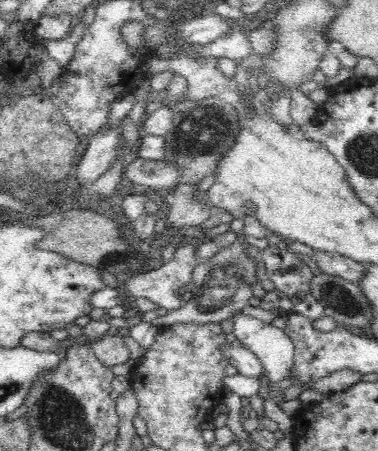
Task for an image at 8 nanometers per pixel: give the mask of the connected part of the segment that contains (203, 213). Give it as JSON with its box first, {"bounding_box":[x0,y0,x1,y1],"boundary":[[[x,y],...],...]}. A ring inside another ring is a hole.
{"bounding_box":[165,183,215,231],"boundary":[[[178,183],[172,197],[169,199],[165,229],[178,231],[182,227],[194,227],[204,223],[215,212],[215,207],[209,203],[206,195],[197,201],[194,183]]]}

